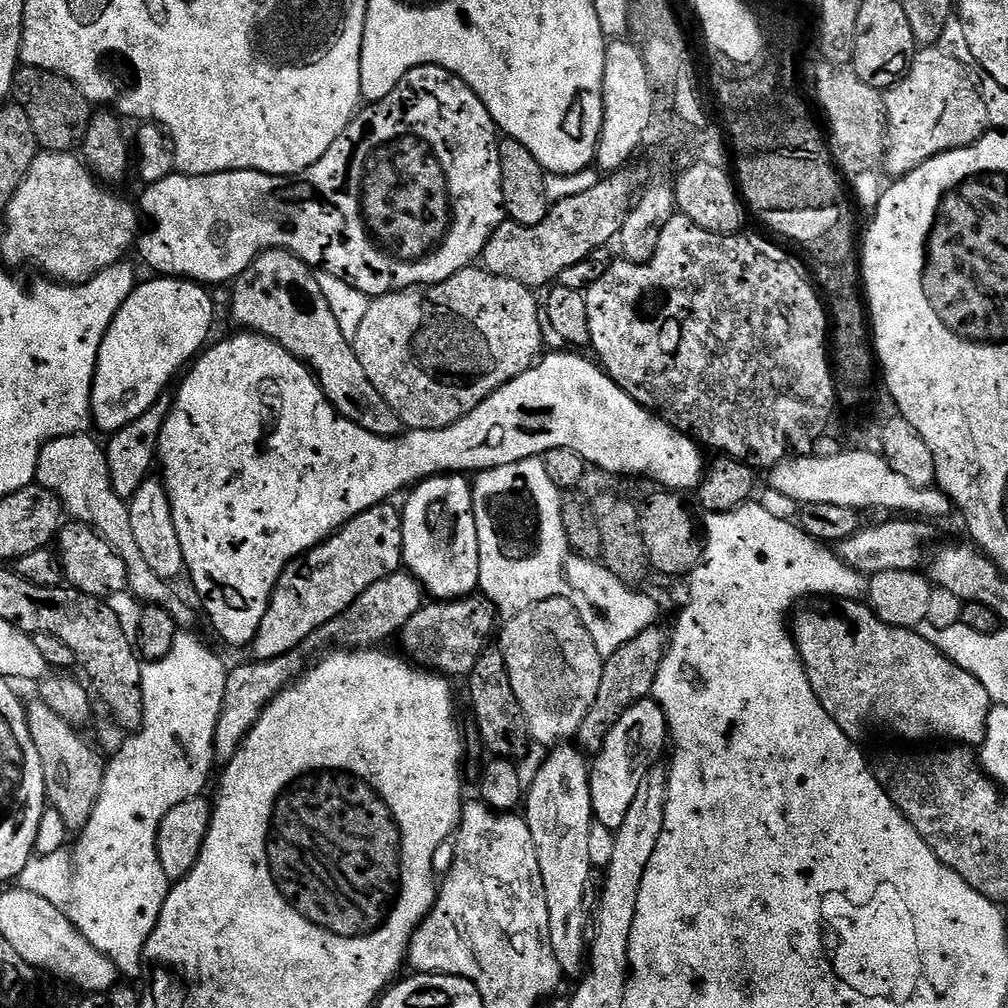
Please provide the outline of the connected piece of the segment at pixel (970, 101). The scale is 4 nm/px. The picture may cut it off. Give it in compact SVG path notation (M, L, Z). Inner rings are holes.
M938 46L921 47L913 56L908 72L883 97L888 119L888 151L883 167L888 168L892 178L910 174L938 154L978 142L990 128L986 102L982 102L962 62L950 58Z

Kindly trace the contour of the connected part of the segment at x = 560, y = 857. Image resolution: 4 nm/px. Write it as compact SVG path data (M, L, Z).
M565 742L553 747L547 753L538 770L538 776L526 791L528 812L526 819L528 829L534 838L536 857L538 858L538 875L544 883L544 897L548 907L548 931L550 946L554 950L554 958L558 958L558 966L565 977L581 975L586 964L586 933L590 928L590 916L584 913L584 895L588 892L588 879L594 873L589 855L590 830L594 823L592 799L590 798L590 760L579 747Z

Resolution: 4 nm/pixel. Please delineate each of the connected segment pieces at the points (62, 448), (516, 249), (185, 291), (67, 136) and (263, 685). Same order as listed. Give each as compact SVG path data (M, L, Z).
M77 434L74 436L59 436L48 441L41 448L38 454L38 466L36 467L35 483L39 487L50 490L60 499L63 511L68 512L73 521L81 524L88 524L102 538L106 538L106 542L112 544L112 549L120 555L122 562L126 562L126 574L128 575L127 591L133 592L143 603L148 606L157 608L165 608L177 622L177 625L188 626L192 620L192 608L180 596L172 593L173 585L169 581L158 578L158 574L154 574L154 570L150 570L146 557L142 554L142 550L138 550L138 542L134 542L134 530L130 530L130 514L128 513L128 504L120 501L120 496L116 493L113 477L108 470L108 454L103 443L92 437L92 434Z
M624 174L605 175L598 186L583 194L555 201L538 226L527 228L505 219L492 230L492 236L486 242L482 267L495 276L505 276L514 282L522 282L527 288L540 290L543 284L559 281L562 270L574 266L574 262L582 262L582 258L594 250L608 248L611 240L613 243L619 237L633 203L632 184Z
M183 278L152 279L156 280L137 283L126 302L122 302L98 350L96 373L92 379L92 424L105 434L120 432L127 424L135 424L146 410L150 410L150 406L156 404L156 399L165 395L167 388L164 387L172 379L177 379L176 371L180 367L183 369L209 343L208 335L216 320L216 308L208 293L211 291L205 285Z
M20 66L16 69L14 100L26 110L26 118L34 126L34 138L43 151L72 152L83 145L94 108L85 98L81 85L50 70Z
M293 650L288 652L284 656L279 656L278 658L274 658L273 660L256 660L255 662L251 662L252 664L240 664L237 668L234 666L228 668L228 677L226 678L226 694L222 698L222 710L220 711L220 717L218 718L218 726L216 727L216 733L214 734L214 746L216 747L216 755L215 759L220 762L227 762L234 758L234 754L240 749L240 743L244 740L244 735L252 728L252 723L258 719L260 716L260 711L266 707L269 702L272 701L273 698L280 693L284 688L287 688L289 684L292 683L293 680L296 679L297 676L301 675L305 671L306 663L304 664L304 656L303 651Z

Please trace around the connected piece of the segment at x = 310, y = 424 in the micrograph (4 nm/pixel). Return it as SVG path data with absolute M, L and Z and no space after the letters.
M240 330L237 333L237 336L232 336L229 340L220 340L216 345L213 343L211 346L205 347L195 357L194 363L187 369L188 377L184 381L182 381L183 379L179 381L180 389L174 392L172 407L168 410L166 422L158 430L158 460L164 463L162 483L168 489L168 501L172 507L174 530L178 530L178 542L182 542L186 576L187 579L192 579L192 584L196 587L197 594L200 595L200 604L204 607L204 612L208 615L213 630L228 644L251 645L252 639L258 634L258 626L266 614L266 606L270 602L274 586L278 582L282 570L291 560L308 552L315 544L327 540L346 521L370 510L376 504L391 501L395 492L402 491L401 493L403 493L419 484L421 480L428 480L431 476L479 474L498 466L510 466L519 460L543 457L544 453L550 450L565 448L574 450L574 454L578 454L584 459L585 465L592 467L593 464L594 467L601 468L604 472L617 472L620 476L648 475L661 489L675 490L680 494L685 494L684 492L690 491L691 488L692 491L699 489L704 479L706 459L704 460L703 454L705 455L705 453L702 451L701 445L697 444L692 437L684 435L683 432L679 432L677 428L672 427L659 416L643 408L634 398L630 398L630 394L621 390L599 363L593 362L591 359L589 359L590 361L583 360L580 354L572 350L552 353L549 351L547 355L537 360L530 370L526 370L518 378L506 382L497 392L490 393L481 404L474 406L474 410L470 410L470 414L458 418L458 422L454 422L450 426L438 430L408 430L399 436L389 438L370 434L370 430L366 430L355 424L354 421L340 415L335 406L324 397L324 391L321 390L320 383L312 375L310 369L301 360L296 360L291 356L281 344L258 332Z

